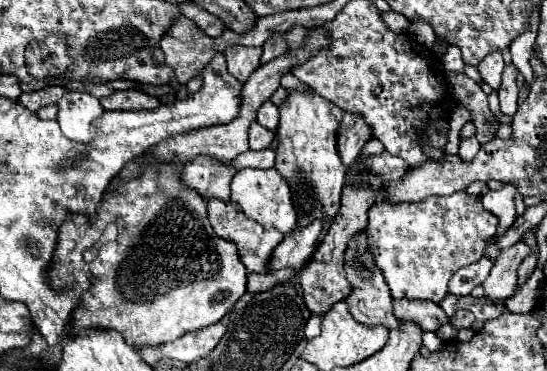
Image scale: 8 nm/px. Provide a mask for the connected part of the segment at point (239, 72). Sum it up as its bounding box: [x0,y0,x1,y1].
[225,45,261,83]

